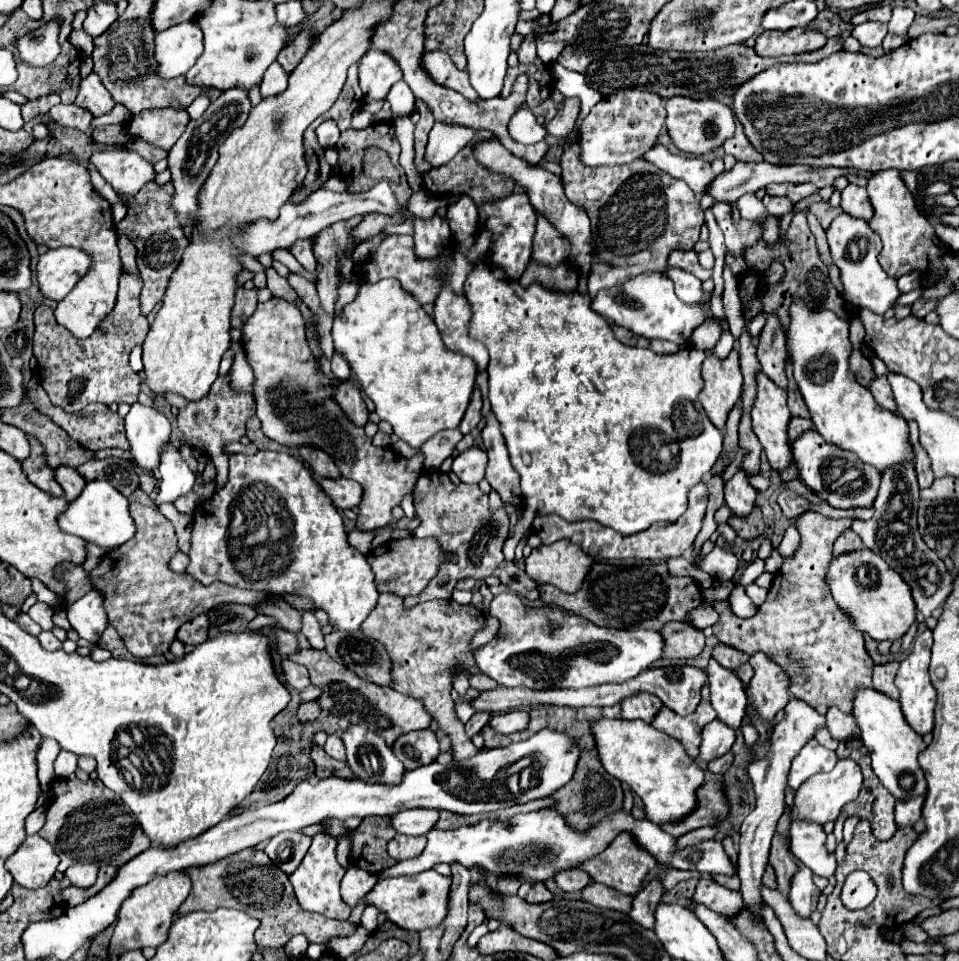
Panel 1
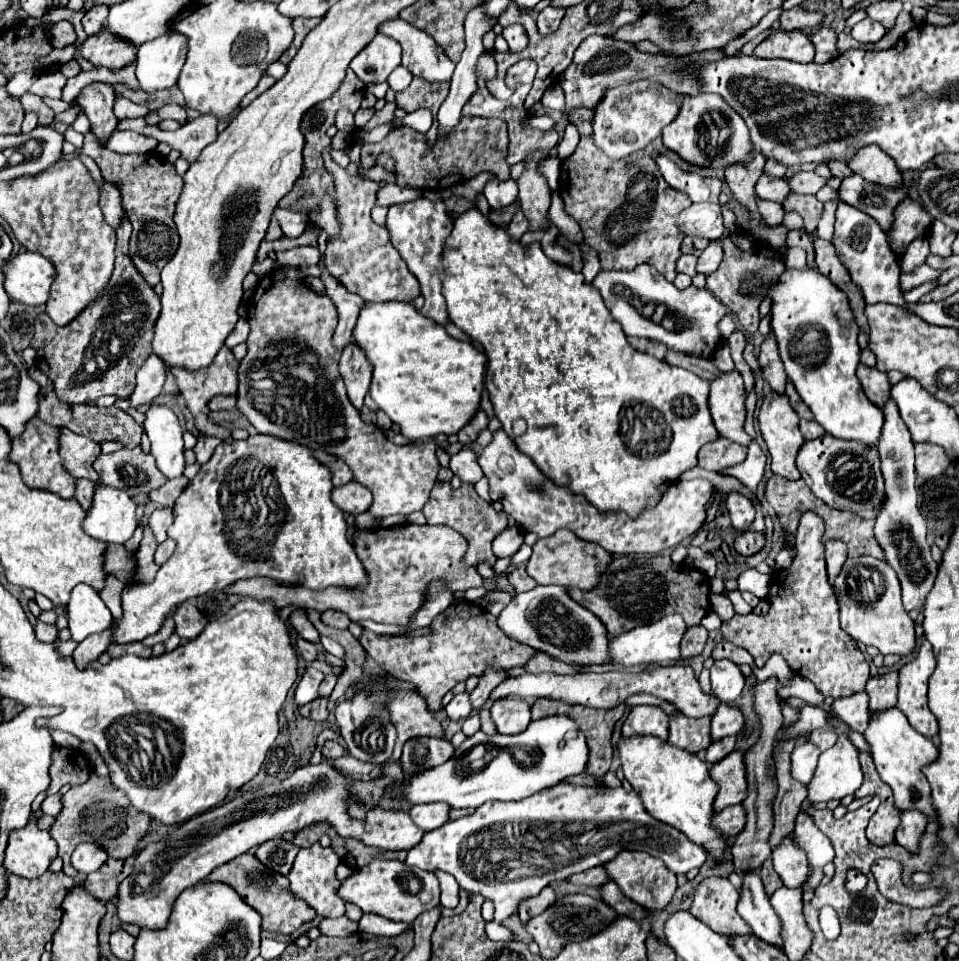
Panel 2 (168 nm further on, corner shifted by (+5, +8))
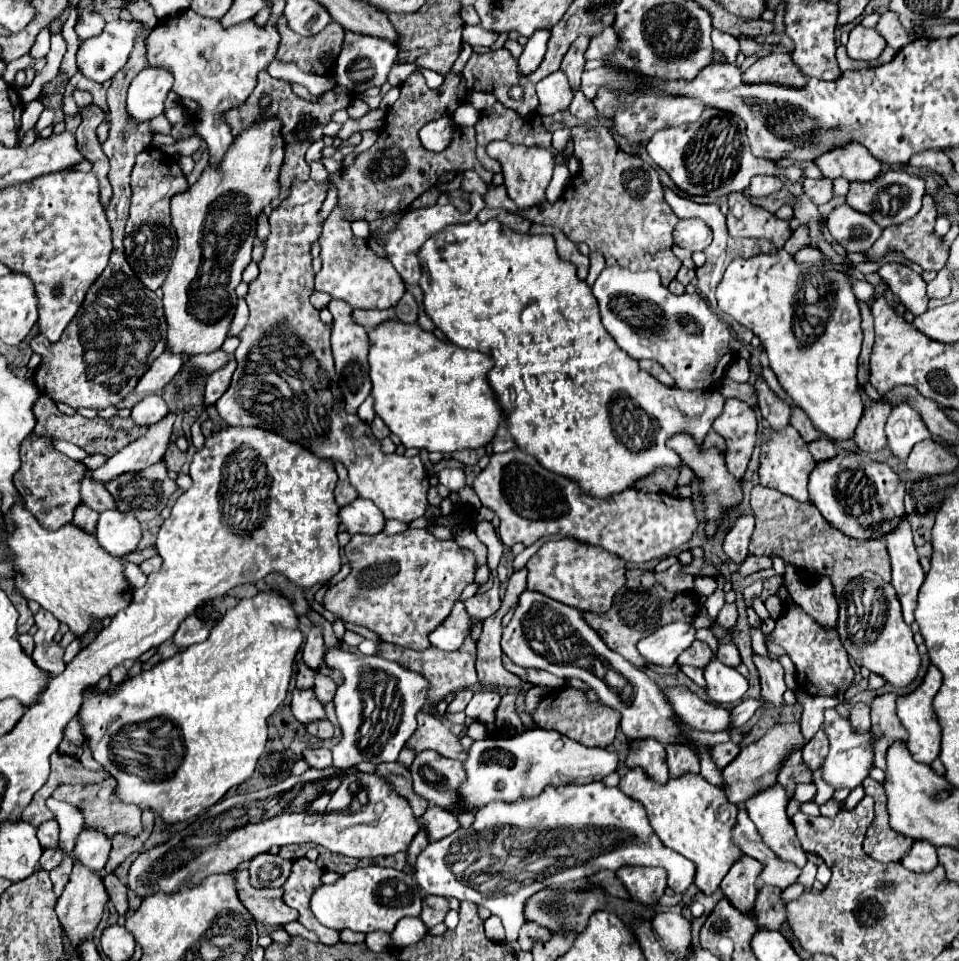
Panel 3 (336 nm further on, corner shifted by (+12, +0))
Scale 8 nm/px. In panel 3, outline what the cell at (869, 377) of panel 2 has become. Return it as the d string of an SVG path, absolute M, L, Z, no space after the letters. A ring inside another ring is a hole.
M868 402L868 408L856 428L856 436L854 442L856 446L866 452L866 454L874 454L878 450L882 450L886 446L886 434L884 434L884 424L890 416L890 406L884 406L884 402Z

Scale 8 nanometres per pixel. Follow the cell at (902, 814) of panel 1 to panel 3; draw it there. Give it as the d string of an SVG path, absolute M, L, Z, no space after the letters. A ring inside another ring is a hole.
M914 842L910 854L902 860L902 866L912 872L932 872L938 866L936 848L928 842Z

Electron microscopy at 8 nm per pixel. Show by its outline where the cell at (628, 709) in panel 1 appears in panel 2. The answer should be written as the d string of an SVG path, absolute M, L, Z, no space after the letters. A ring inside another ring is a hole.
M633 706L623 722L623 736L653 734L667 740L667 714L661 706Z

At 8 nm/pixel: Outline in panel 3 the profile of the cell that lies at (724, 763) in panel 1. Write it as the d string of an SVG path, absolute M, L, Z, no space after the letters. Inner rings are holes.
M734 742L712 746L712 758L720 768L726 768L738 756L738 752L740 752L740 746Z

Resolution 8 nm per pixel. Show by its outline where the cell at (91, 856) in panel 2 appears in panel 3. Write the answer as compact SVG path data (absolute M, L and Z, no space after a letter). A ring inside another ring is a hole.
M84 830L74 846L72 856L84 866L100 872L112 850L112 840L102 830Z

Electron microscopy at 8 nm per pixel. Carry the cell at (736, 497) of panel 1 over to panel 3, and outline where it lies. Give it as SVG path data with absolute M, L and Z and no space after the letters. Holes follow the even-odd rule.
M740 516L736 520L736 524L732 526L732 530L726 534L724 540L724 552L728 554L728 558L736 564L742 564L750 552L748 552L748 544L754 532L754 516Z

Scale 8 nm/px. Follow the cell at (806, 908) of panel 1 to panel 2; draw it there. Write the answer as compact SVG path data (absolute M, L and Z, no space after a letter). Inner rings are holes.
M787 836L787 842L783 842L783 846L777 846L773 850L771 858L775 864L775 872L781 876L783 884L787 888L801 890L809 876L809 862L805 852L791 842L791 836Z

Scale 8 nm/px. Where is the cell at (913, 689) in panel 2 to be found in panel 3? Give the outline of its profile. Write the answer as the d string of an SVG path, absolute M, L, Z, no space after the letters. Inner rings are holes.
M930 666L928 672L926 672L926 678L918 686L918 690L898 698L898 718L902 720L902 724L906 726L906 730L910 734L908 750L910 750L910 754L912 754L912 758L916 762L924 762L928 766L940 754L940 724L938 724L938 718L936 718L934 708L932 708L932 700L938 694L940 686L942 686L942 674L940 674L940 670L936 666Z

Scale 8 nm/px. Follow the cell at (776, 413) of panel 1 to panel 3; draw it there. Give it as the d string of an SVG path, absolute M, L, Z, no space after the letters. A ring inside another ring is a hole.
M786 426L782 432L764 430L764 442L760 444L760 484L774 488L786 496L792 496L798 502L810 502L808 498L808 476L816 466L816 460L808 452L808 444L802 440L800 432L792 426Z

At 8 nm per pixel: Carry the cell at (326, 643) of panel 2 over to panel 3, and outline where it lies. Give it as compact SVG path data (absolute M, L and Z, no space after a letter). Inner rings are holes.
M330 648L324 662L328 668L340 670L346 680L334 698L336 716L342 728L342 740L332 748L334 766L346 770L360 762L396 762L406 740L416 730L418 712L428 706L428 680L422 674L400 666L398 662L360 652Z

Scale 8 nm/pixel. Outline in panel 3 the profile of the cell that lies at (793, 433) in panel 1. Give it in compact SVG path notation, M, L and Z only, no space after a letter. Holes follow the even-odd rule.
M820 438L816 442L810 442L808 448L810 448L810 454L814 456L816 462L830 460L830 458L834 458L838 454L838 446L830 438Z

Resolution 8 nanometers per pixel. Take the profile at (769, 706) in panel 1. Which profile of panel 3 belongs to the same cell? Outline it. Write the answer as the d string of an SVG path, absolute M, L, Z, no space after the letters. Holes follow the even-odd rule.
M744 856L740 858L740 862L736 862L736 866L732 866L732 870L724 876L724 882L720 884L728 902L742 914L752 914L760 872L762 864L750 856Z

